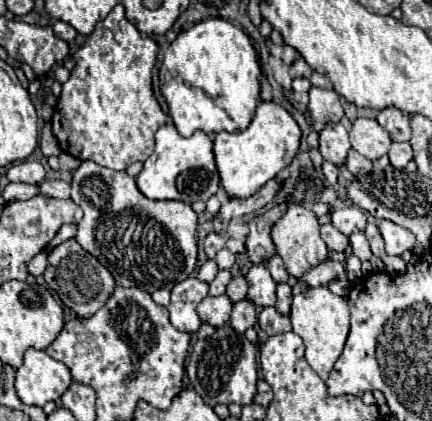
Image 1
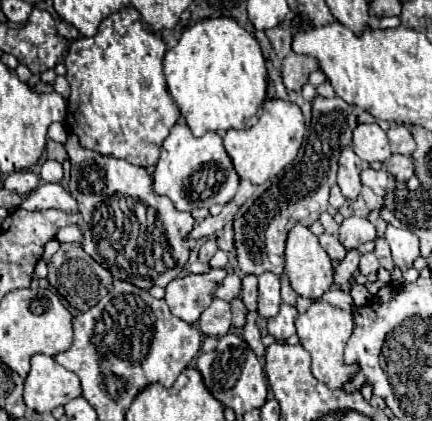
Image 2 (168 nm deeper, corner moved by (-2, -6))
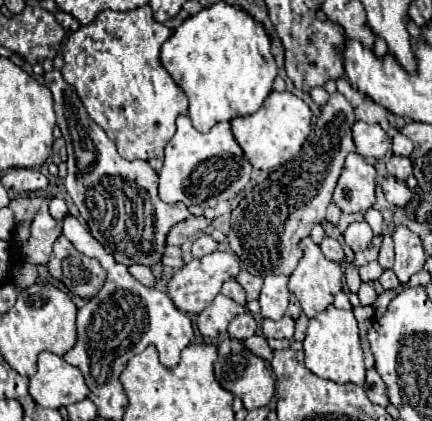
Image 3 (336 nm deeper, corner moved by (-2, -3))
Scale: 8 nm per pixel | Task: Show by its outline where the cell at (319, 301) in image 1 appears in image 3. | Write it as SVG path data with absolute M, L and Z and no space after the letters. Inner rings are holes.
M334 305L326 307L318 317L310 319L306 339L304 339L304 355L306 367L322 379L330 379L334 383L356 383L364 385L364 353L358 339L358 325L352 311L336 309Z

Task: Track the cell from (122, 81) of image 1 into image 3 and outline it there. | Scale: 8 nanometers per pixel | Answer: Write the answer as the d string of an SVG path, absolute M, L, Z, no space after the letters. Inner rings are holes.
M142 5L132 11L112 11L104 9L96 15L90 25L82 25L78 31L70 33L64 47L64 79L78 91L88 115L108 133L108 137L116 143L118 153L132 161L132 159L164 159L164 147L176 133L176 117L188 111L188 97L186 93L174 83L170 73L160 63L160 47L170 37L170 29L158 23L152 17L150 5Z

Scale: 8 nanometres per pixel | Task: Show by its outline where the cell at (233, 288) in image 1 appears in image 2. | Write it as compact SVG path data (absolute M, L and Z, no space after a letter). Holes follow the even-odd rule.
M234 298L232 302L232 324L236 326L236 328L242 328L244 326L244 318L246 318L246 308L244 308L244 302L242 302L242 298Z

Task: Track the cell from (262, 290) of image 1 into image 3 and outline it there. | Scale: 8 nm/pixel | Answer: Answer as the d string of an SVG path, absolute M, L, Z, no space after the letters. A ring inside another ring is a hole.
M270 275L264 279L262 293L260 293L260 307L262 317L268 319L282 319L288 309L288 277L284 275Z

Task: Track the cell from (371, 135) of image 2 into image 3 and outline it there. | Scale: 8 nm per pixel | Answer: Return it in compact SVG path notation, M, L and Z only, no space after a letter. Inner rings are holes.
M356 121L352 127L352 137L354 137L356 153L360 153L364 157L382 159L386 155L386 151L390 149L390 137L378 123L370 125L364 121Z

